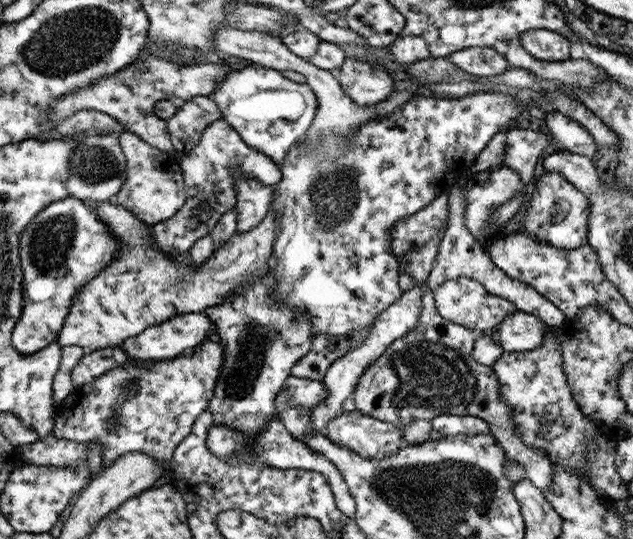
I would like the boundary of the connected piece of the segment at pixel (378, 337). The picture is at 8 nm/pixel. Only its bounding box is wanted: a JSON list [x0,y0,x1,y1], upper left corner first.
[311,287,423,432]

